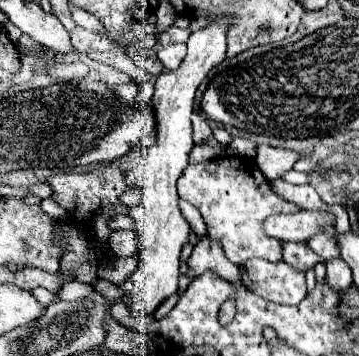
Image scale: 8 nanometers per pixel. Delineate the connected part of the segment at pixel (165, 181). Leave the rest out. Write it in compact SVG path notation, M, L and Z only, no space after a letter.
M219 16L209 20L207 28L193 32L187 42L187 56L183 58L181 66L173 72L163 72L155 78L155 94L151 98L153 114L155 114L155 130L157 130L157 144L145 148L137 170L139 170L139 186L143 192L141 204L137 208L129 208L129 216L133 218L133 230L139 242L139 262L133 274L119 284L129 300L127 308L133 318L147 318L153 316L157 306L179 288L179 258L183 246L189 242L189 222L181 214L179 196L175 184L183 174L189 152L193 148L193 128L191 128L191 114L193 114L193 100L199 84L209 76L209 72L225 60L227 52L227 28L229 18Z

